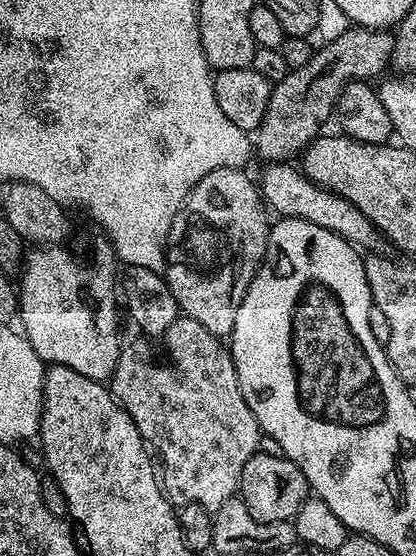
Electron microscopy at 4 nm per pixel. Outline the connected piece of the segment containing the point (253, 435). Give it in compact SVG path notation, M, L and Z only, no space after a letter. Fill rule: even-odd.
M183 315L178 316L162 336L162 343L168 348L168 357L172 360L169 365L155 361L152 349L147 345L149 342L141 340L132 341L129 345L127 342L121 348L118 367L114 367L110 382L112 396L120 402L130 419L134 419L145 442L154 450L162 470L162 488L173 506L198 503L215 511L222 507L222 503L237 496L242 467L246 467L246 459L257 453L262 436L260 425L254 419L254 411L250 411L242 395L232 354L221 338L206 331L202 323Z

